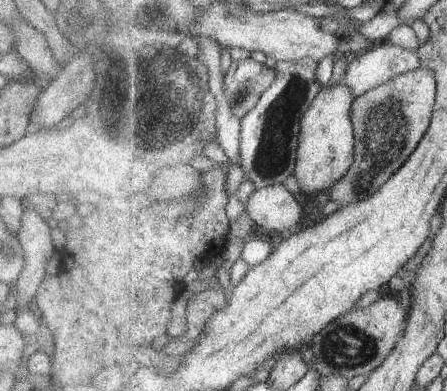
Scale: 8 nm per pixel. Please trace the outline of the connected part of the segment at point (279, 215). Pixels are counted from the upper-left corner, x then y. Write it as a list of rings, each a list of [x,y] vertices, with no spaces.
[[[285,184],[255,190],[246,203],[248,215],[256,225],[270,231],[289,231],[301,227],[304,207]]]

